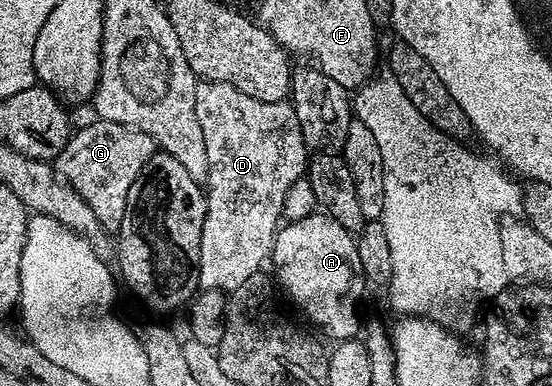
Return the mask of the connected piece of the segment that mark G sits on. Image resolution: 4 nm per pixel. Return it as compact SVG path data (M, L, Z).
M94 120L91 126L71 137L70 143L56 159L56 170L65 181L74 187L98 217L103 231L117 232L122 228L124 212L128 204L128 192L140 176L144 164L156 152L152 136L124 124Z

